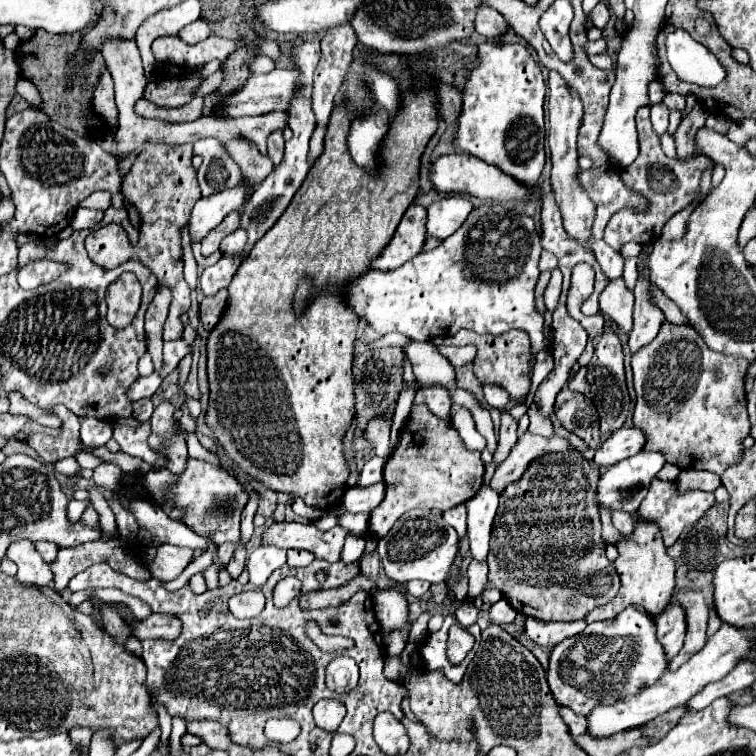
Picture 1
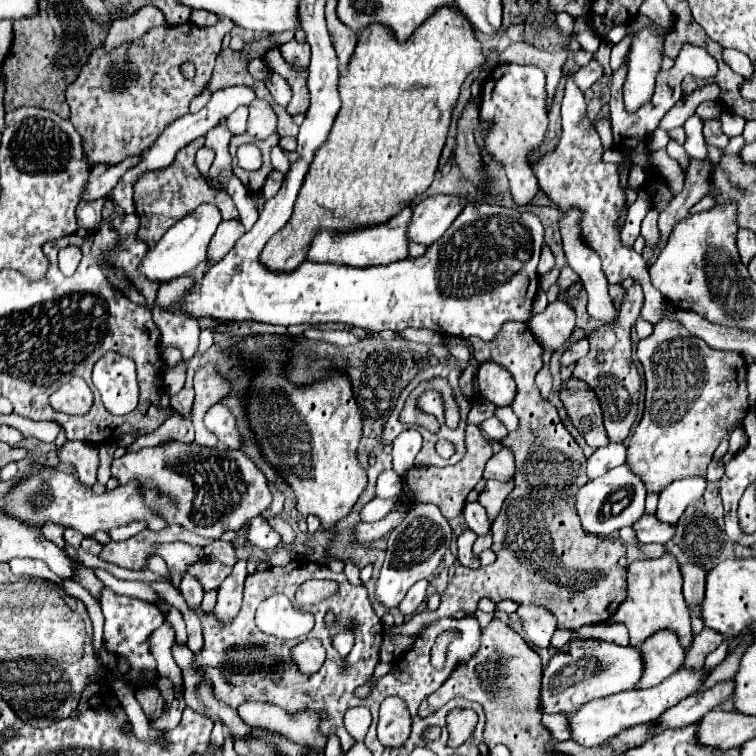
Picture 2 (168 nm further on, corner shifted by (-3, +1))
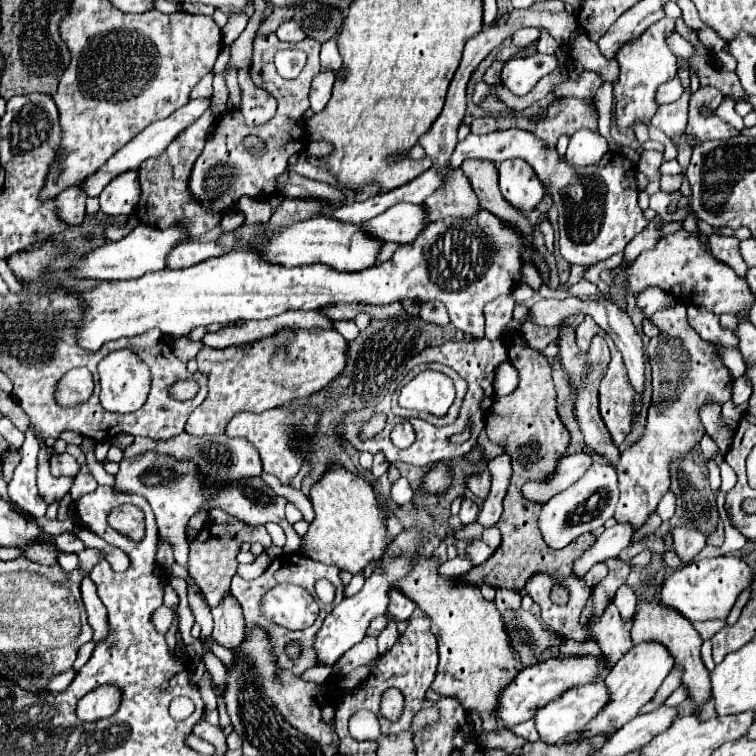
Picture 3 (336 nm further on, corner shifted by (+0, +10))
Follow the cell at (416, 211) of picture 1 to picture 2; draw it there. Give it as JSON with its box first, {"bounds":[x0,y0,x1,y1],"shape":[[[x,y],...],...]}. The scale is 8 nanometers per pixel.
{"bounds":[306,207,412,267],"shape":[[[406,207],[396,217],[376,227],[360,227],[352,231],[320,231],[308,249],[306,261],[310,263],[334,263],[334,265],[352,265],[352,267],[372,267],[372,265],[388,265],[392,261],[400,261],[408,257],[408,239],[406,227],[412,217],[412,209]]]}

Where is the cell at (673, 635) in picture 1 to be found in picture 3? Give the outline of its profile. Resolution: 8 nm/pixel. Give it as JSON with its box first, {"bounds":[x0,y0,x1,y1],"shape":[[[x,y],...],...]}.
{"bounds":[583,642,673,736],"shape":[[[639,642],[635,644],[607,674],[605,684],[609,686],[609,694],[613,694],[613,702],[597,714],[589,726],[585,726],[583,736],[595,736],[595,734],[613,734],[617,732],[623,724],[627,724],[631,718],[639,714],[639,710],[655,696],[657,688],[673,668],[673,656],[661,642]]]}

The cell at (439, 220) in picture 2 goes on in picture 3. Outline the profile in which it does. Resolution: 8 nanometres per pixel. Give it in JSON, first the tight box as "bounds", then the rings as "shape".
{"bounds":[367,202,427,242],"shape":[[[401,202],[367,222],[367,232],[383,242],[413,242],[427,226],[427,208],[423,204]]]}

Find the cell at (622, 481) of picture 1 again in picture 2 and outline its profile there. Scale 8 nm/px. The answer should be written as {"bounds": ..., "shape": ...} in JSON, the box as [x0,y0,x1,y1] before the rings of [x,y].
{"bounds":[576,465,644,537],"shape":[[[620,465],[580,487],[580,491],[576,493],[576,513],[586,533],[608,537],[610,533],[626,525],[634,525],[634,521],[644,515],[644,499],[644,483],[626,465]]]}

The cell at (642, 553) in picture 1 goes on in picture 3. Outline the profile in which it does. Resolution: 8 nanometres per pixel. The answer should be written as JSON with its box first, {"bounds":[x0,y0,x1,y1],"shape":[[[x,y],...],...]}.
{"bounds":[631,596,711,708],"shape":[[[659,596],[655,598],[641,598],[639,600],[639,610],[633,616],[633,626],[631,626],[631,638],[633,642],[641,642],[641,640],[659,640],[663,642],[671,656],[675,658],[675,664],[683,666],[685,674],[683,674],[683,684],[689,688],[689,696],[699,704],[699,708],[705,704],[705,700],[711,694],[711,680],[709,680],[709,672],[701,660],[701,636],[699,632],[693,628],[693,624],[681,616],[681,612],[665,606]]]}

